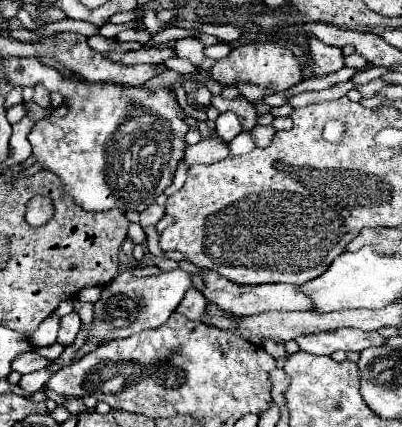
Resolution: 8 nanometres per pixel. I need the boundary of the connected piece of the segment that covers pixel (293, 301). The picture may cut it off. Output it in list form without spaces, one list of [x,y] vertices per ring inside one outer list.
[[[202,270],[202,280],[204,280],[204,292],[202,296],[222,308],[224,312],[236,314],[236,316],[252,316],[260,312],[270,312],[270,310],[308,310],[312,308],[312,300],[298,292],[296,286],[290,284],[262,284],[262,286],[244,286],[244,284],[232,284],[230,280],[222,278],[218,272],[212,270]]]

